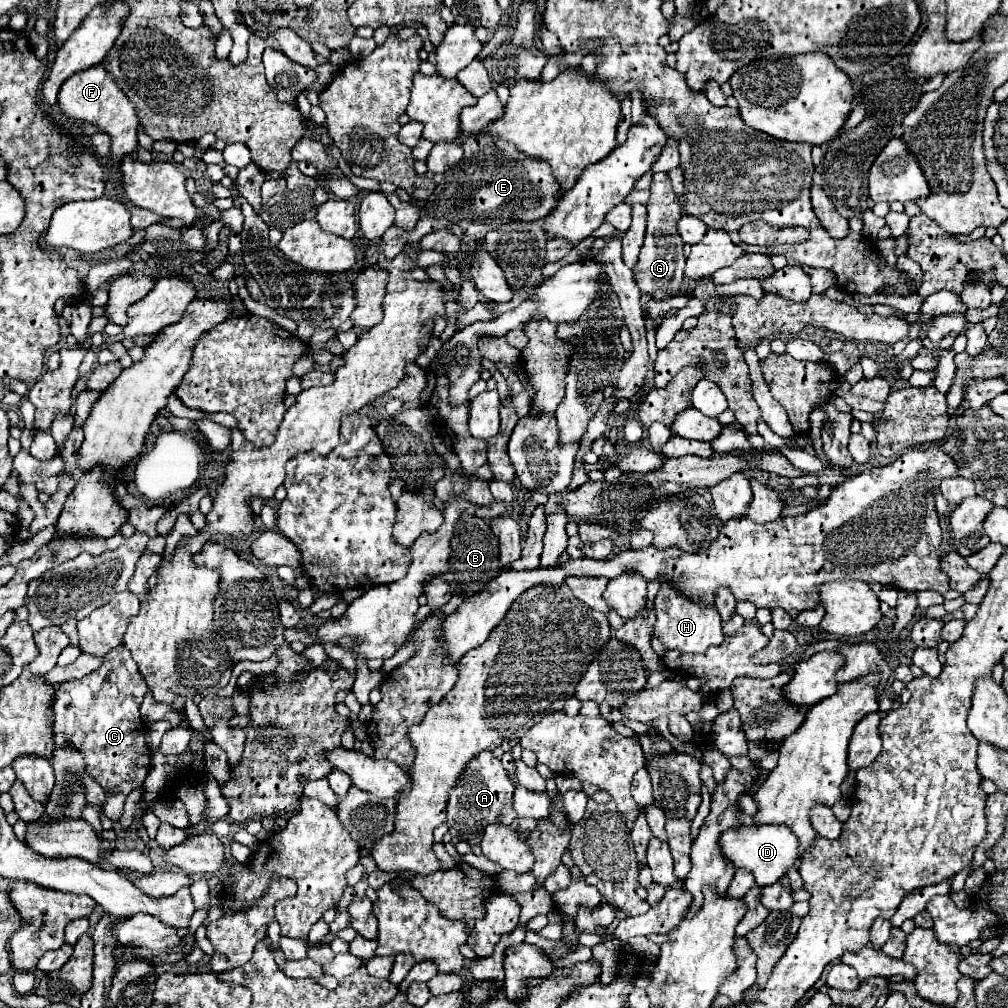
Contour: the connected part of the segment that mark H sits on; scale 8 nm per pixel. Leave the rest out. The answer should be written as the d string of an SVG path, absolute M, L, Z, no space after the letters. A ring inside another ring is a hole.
M663 585L655 597L655 615L657 615L657 623L653 635L661 641L661 645L667 651L675 649L679 653L705 653L707 647L721 645L721 641L725 641L725 635L721 631L719 611L713 605L703 607L689 601L669 585Z

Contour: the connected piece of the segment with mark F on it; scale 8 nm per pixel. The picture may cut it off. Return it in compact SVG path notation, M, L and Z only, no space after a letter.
M93 65L93 69L85 69L69 81L59 91L59 109L65 117L69 119L79 119L87 121L95 127L99 127L101 133L107 133L111 137L111 161L107 163L107 169L111 177L121 183L121 161L123 157L135 157L137 149L137 129L139 129L139 119L133 109L133 103L125 97L125 93L117 87L113 77L103 69L103 65Z

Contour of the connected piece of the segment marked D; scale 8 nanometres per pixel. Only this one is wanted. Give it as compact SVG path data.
M753 825L753 827L737 827L727 829L719 837L721 853L735 865L735 869L749 869L757 881L757 885L773 885L799 857L799 841L793 831L785 825Z

